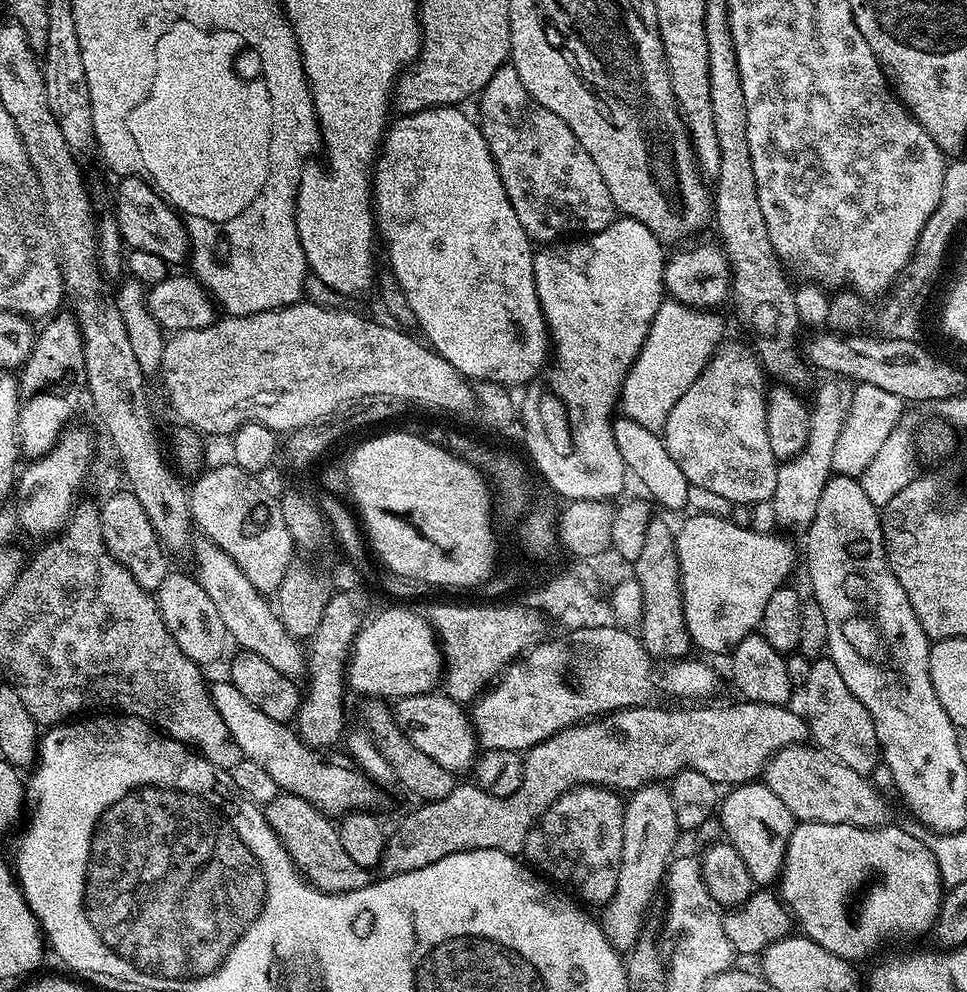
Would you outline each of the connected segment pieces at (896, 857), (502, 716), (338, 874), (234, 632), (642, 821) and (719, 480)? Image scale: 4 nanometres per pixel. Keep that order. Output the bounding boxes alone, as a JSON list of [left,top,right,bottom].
[[778,822,942,962],[470,627,720,754],[262,791,370,892],[193,538,306,678],[599,783,682,954],[662,343,778,506]]

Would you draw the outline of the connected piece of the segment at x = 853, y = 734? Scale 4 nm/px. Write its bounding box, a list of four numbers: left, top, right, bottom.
[802,658,882,774]

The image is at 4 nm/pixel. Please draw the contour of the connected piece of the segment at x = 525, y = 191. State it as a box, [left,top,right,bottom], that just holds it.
[479,67,617,242]

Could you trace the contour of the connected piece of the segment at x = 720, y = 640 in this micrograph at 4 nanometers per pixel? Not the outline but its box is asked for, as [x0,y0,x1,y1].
[675,513,796,653]

